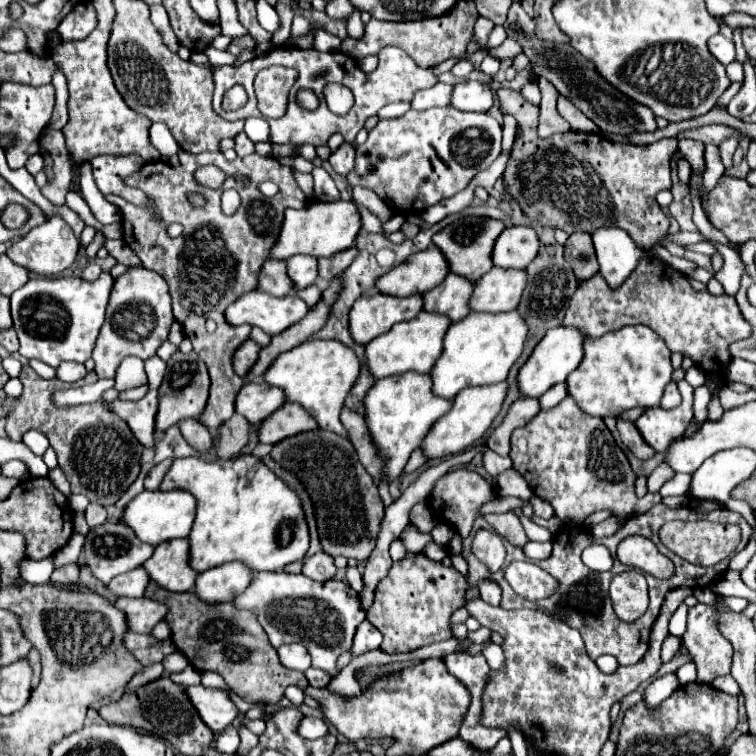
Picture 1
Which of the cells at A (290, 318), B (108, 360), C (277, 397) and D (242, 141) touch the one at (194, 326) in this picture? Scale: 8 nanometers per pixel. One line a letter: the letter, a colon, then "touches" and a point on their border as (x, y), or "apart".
A: touches (232, 303)
B: touches (167, 285)
C: touches (235, 398)
D: touches (246, 155)

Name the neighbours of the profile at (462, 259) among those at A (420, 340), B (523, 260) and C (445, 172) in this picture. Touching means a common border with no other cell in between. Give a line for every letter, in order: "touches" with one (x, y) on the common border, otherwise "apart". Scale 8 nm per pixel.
A: apart
B: touches (493, 247)
C: apart

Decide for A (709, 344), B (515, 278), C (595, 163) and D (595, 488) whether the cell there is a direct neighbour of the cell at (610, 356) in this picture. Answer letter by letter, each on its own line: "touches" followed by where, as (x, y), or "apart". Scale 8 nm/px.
A: touches (636, 324)
B: apart
C: apart
D: touches (583, 410)

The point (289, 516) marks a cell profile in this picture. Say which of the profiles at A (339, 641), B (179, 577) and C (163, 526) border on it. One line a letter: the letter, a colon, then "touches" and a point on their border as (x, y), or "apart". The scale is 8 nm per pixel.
A: touches (268, 570)
B: touches (188, 557)
C: touches (195, 499)

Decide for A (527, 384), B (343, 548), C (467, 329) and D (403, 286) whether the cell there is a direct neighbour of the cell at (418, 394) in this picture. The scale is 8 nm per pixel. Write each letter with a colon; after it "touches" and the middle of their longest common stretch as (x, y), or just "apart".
A: apart
B: touches (380, 498)
C: touches (433, 390)
D: apart

